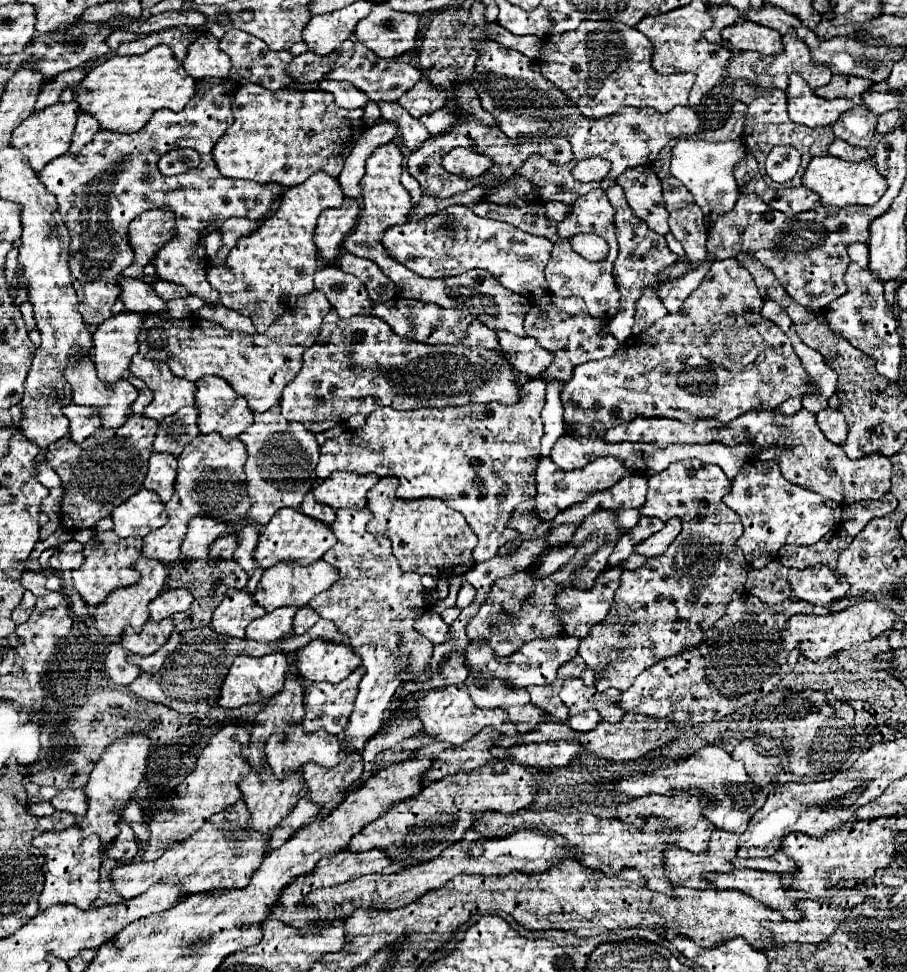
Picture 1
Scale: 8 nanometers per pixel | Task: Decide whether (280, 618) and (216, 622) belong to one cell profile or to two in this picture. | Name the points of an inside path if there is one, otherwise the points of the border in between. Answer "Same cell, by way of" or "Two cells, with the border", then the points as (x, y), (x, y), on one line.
Two cells, with the border (245, 638), (247, 625), (250, 625), (251, 621), (255, 619), (260, 619), (268, 612)

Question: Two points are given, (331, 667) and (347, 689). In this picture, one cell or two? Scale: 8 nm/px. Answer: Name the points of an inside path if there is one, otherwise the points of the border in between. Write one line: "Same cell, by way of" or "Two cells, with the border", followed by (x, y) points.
Two cells, with the border (305, 681), (340, 683), (351, 674), (353, 669), (362, 666)

